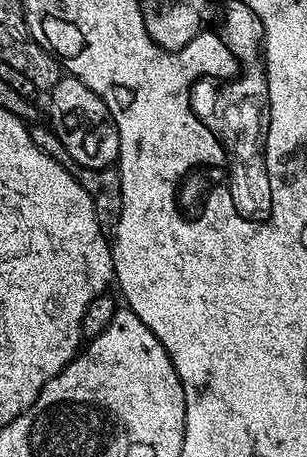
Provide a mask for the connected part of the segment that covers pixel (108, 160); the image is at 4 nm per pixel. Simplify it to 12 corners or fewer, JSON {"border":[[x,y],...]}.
{"border":[[79,78],[49,91],[54,134],[71,163],[109,170],[120,136]]}

